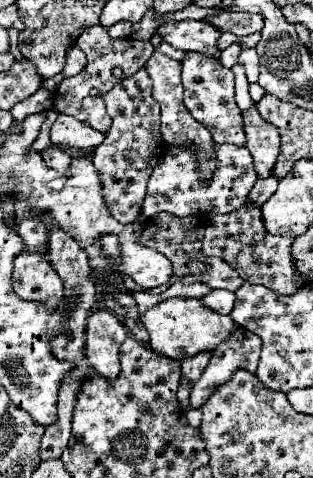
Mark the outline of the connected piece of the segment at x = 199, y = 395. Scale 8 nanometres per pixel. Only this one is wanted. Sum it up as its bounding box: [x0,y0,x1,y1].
[191,327,261,409]

